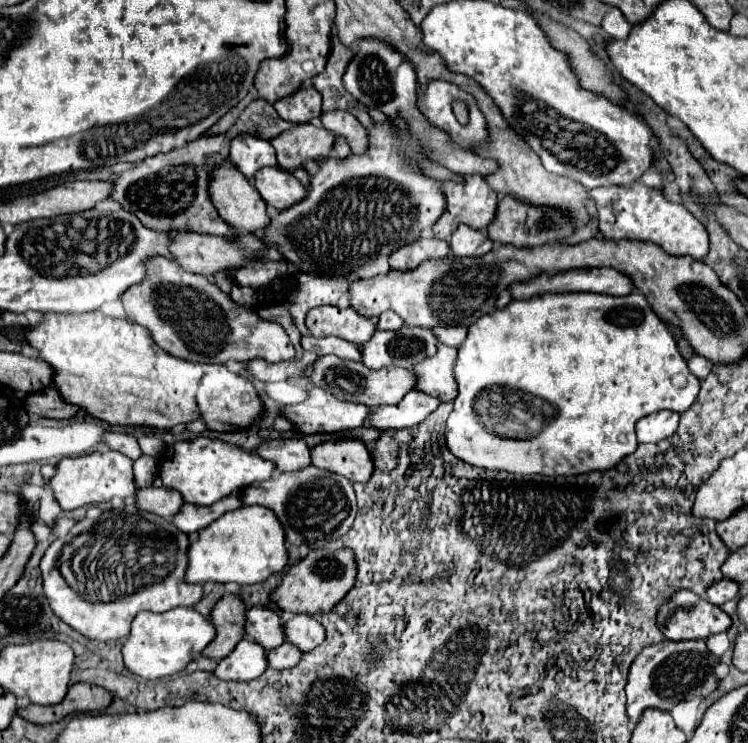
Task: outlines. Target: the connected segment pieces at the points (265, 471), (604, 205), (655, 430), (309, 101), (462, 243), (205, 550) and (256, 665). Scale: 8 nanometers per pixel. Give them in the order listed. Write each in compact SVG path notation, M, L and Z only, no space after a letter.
M211 437L177 441L163 451L163 459L159 461L159 477L163 485L177 489L183 495L185 503L193 505L213 505L215 501L249 487L249 483L271 479L275 469L275 463L261 459L257 453Z
M641 183L633 185L609 185L591 191L597 203L599 231L605 239L641 239L653 241L669 255L691 255L693 259L705 259L709 253L709 233L699 219L695 219L681 203L669 201L661 189L653 189Z
M659 411L643 417L637 423L637 439L639 443L659 443L661 439L671 437L677 431L679 415L673 411Z
M307 81L301 91L283 97L273 107L281 119L291 121L295 125L305 125L321 115L321 93L311 85L311 81Z
M463 223L451 235L451 253L457 257L481 257L493 249L493 241L479 229L465 227Z
M247 507L225 513L213 525L199 531L199 539L189 547L187 583L261 583L275 573L281 573L289 563L289 549L285 547L285 531L277 517L267 507Z
M243 639L237 643L233 653L217 663L215 675L227 681L251 681L267 669L267 651L259 643Z

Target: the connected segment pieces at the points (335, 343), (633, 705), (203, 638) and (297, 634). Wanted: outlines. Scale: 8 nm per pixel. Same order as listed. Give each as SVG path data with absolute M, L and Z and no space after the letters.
M307 335L307 337L301 337L301 345L303 345L303 349L315 351L319 357L333 353L333 355L337 355L341 359L361 361L359 349L353 343L349 343L345 339L339 339L339 337L321 337L321 339L315 339L315 337Z
M703 639L689 641L661 641L657 645L645 647L631 665L627 691L627 717L631 727L639 721L645 709L659 709L669 713L679 701L685 699L705 699L719 687L719 679L713 669L719 657L713 655Z
M177 607L165 613L143 611L133 619L131 633L123 645L125 667L143 679L169 677L183 671L215 639L215 627L193 607Z
M295 615L285 623L287 641L297 645L301 651L315 649L325 639L325 627L309 615Z

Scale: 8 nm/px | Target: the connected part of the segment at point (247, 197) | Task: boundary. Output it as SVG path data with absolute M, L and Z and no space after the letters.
M221 163L213 175L211 175L211 183L209 183L209 195L211 201L215 205L215 209L219 211L221 219L225 223L229 223L237 233L257 233L263 231L269 225L269 215L267 215L267 205L261 199L261 195L257 193L257 189L229 163Z

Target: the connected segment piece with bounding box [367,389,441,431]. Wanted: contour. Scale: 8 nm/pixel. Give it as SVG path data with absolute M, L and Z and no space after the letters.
M409 391L401 403L397 405L385 405L377 407L369 415L369 427L375 429L405 429L421 423L425 417L429 417L437 407L441 405L439 399L433 399L429 395L423 395L423 391Z

